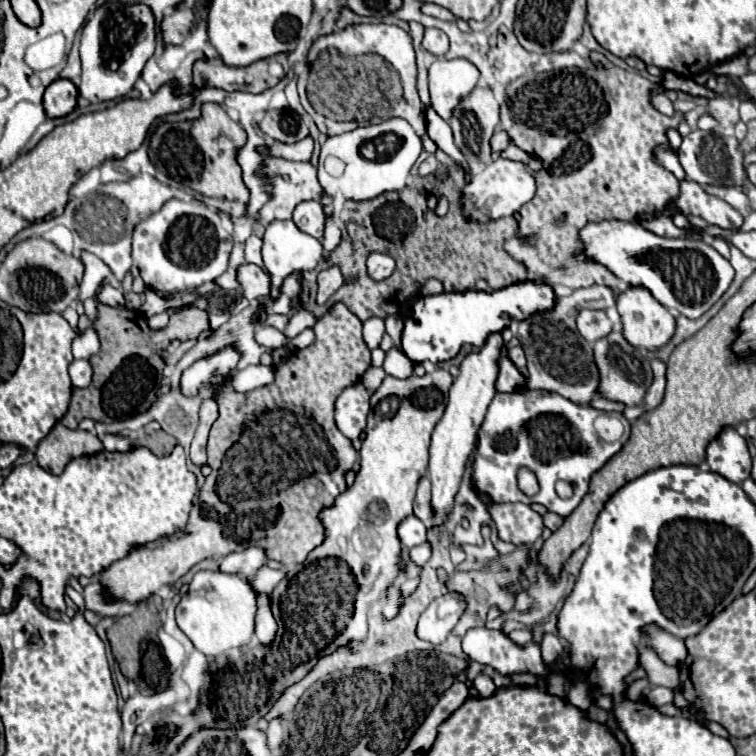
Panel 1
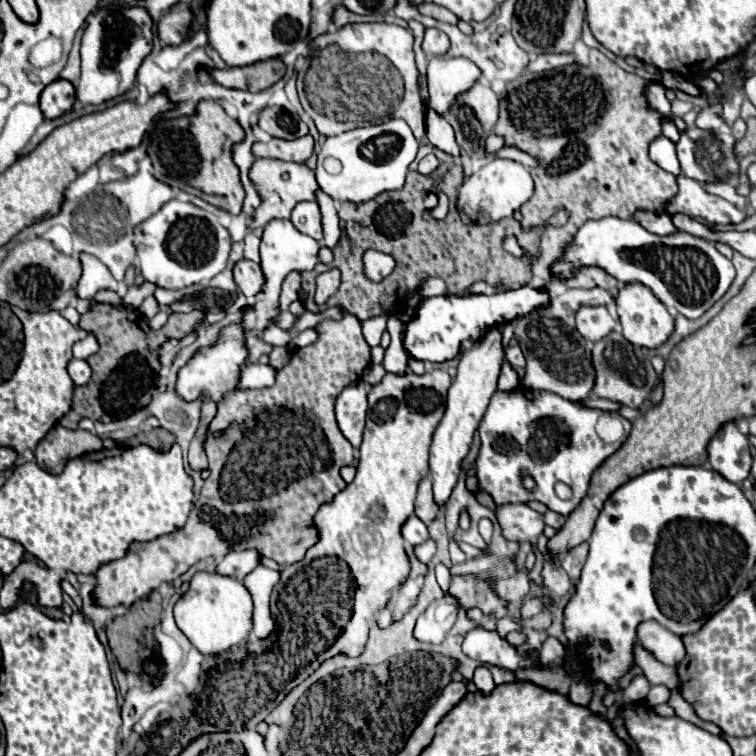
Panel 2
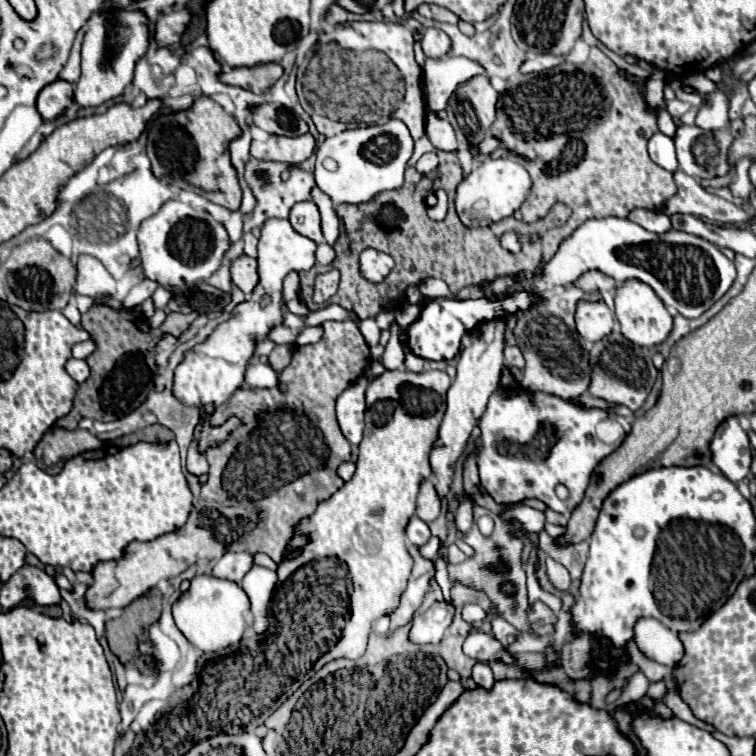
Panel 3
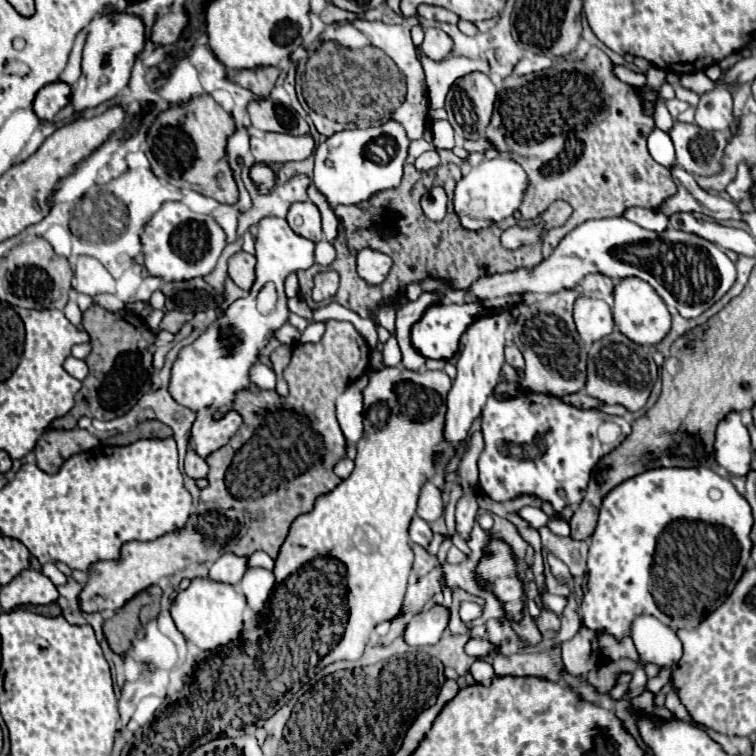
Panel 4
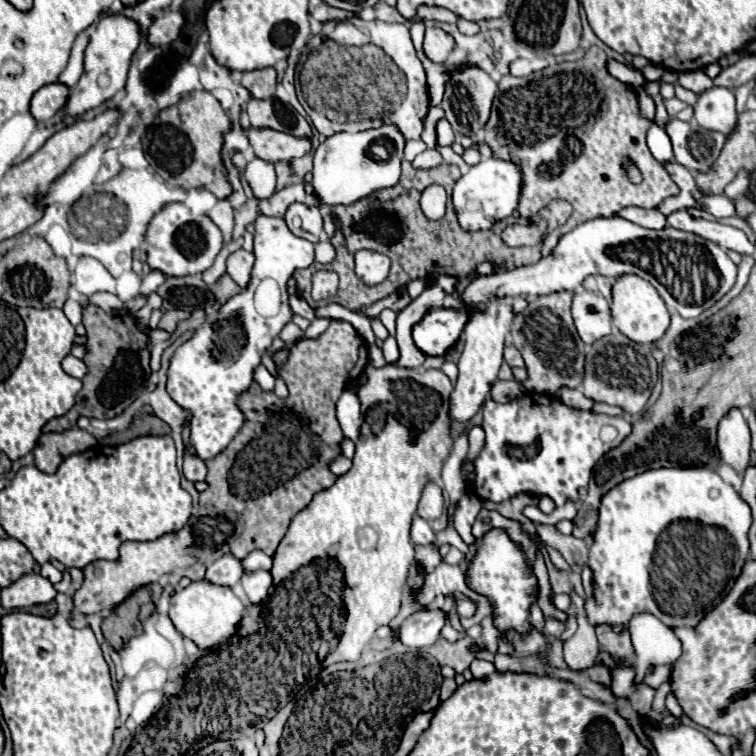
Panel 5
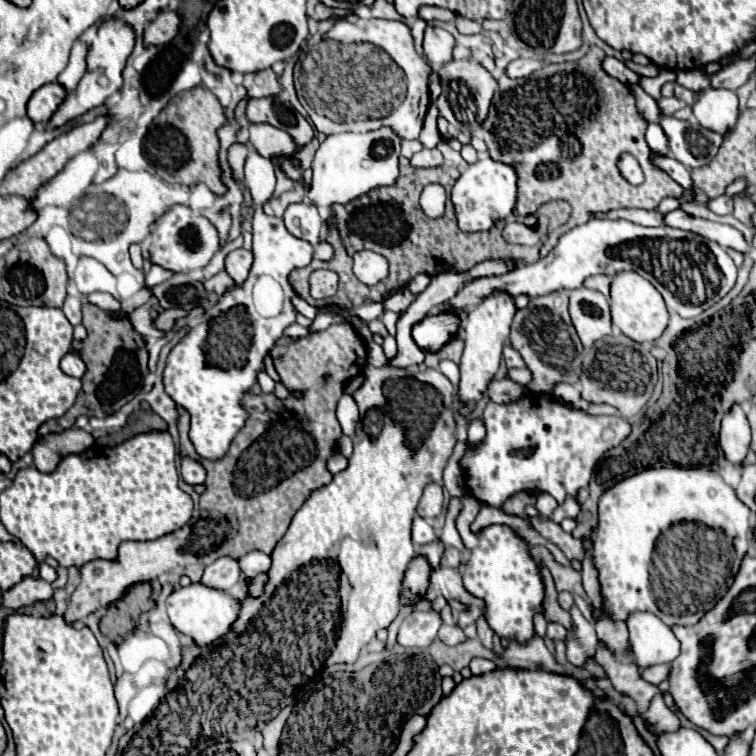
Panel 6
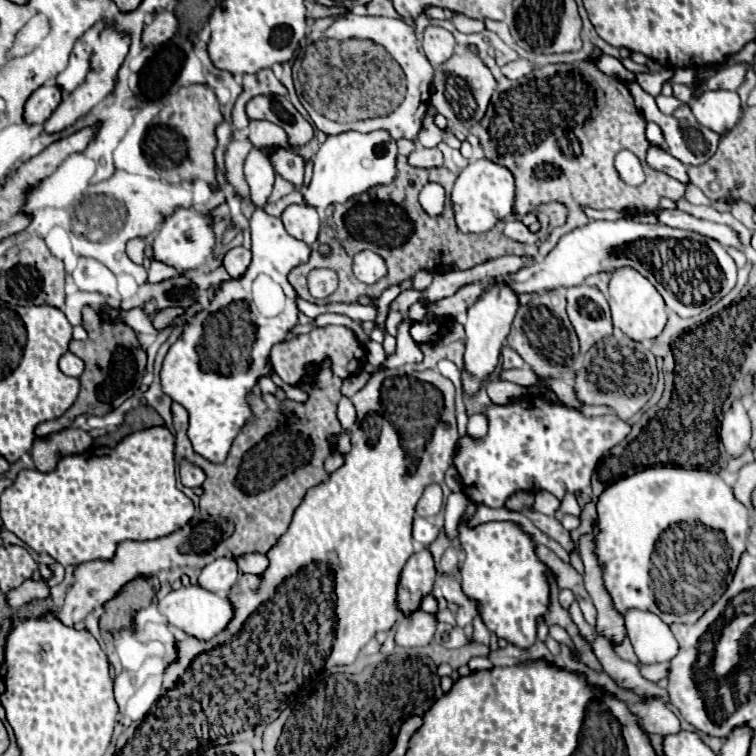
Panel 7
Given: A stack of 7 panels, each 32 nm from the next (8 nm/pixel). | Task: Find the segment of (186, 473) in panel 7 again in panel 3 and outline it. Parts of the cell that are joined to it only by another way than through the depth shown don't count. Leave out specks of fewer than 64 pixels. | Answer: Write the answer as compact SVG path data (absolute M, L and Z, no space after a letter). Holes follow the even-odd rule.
M192 440L190 448L188 448L186 468L188 468L188 472L198 474L198 476L200 476L200 474L204 474L204 472L208 472L208 462L206 462L206 456L200 452L200 448L198 448L196 440Z

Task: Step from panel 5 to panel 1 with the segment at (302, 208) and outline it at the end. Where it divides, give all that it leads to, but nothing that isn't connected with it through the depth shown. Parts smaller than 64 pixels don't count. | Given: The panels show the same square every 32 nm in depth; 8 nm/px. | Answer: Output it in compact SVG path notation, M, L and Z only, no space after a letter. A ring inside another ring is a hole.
M310 200L310 202L304 202L304 204L298 204L296 210L294 210L294 222L296 226L322 240L322 234L324 234L324 224L326 224L326 214L324 214L324 206L322 202L316 202L316 200Z

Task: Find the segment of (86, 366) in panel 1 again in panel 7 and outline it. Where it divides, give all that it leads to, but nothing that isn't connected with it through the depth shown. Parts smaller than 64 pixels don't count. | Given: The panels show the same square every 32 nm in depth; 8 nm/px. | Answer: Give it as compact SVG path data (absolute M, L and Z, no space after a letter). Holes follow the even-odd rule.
M66 352L66 354L60 358L60 370L62 370L66 376L80 378L82 372L84 372L84 362L82 362L76 354Z

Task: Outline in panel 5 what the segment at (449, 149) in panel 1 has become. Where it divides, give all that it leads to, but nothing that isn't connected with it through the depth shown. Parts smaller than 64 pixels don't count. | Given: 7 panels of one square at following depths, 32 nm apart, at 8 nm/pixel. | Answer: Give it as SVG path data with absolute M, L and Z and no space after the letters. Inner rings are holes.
M446 118L438 120L438 124L436 124L436 138L438 138L438 146L452 146L454 144L454 130L448 124Z

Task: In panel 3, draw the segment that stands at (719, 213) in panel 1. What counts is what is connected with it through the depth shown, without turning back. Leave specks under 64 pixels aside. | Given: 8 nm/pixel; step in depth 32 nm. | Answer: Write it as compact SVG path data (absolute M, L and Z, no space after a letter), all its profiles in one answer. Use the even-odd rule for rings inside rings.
M682 170L674 174L678 192L664 204L663 212L671 217L674 214L692 214L702 216L716 224L736 224L750 219L750 214L732 202L708 194L700 182L692 176L686 176Z

